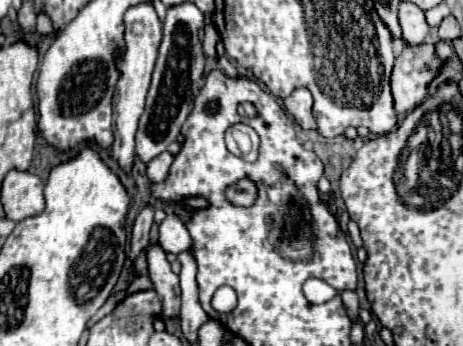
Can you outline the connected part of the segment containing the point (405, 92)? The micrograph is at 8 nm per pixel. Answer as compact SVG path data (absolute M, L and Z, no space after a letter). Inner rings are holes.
M434 45L406 47L396 57L394 71L390 77L396 113L412 111L428 97L426 87L436 77L440 65L442 59L436 57Z

